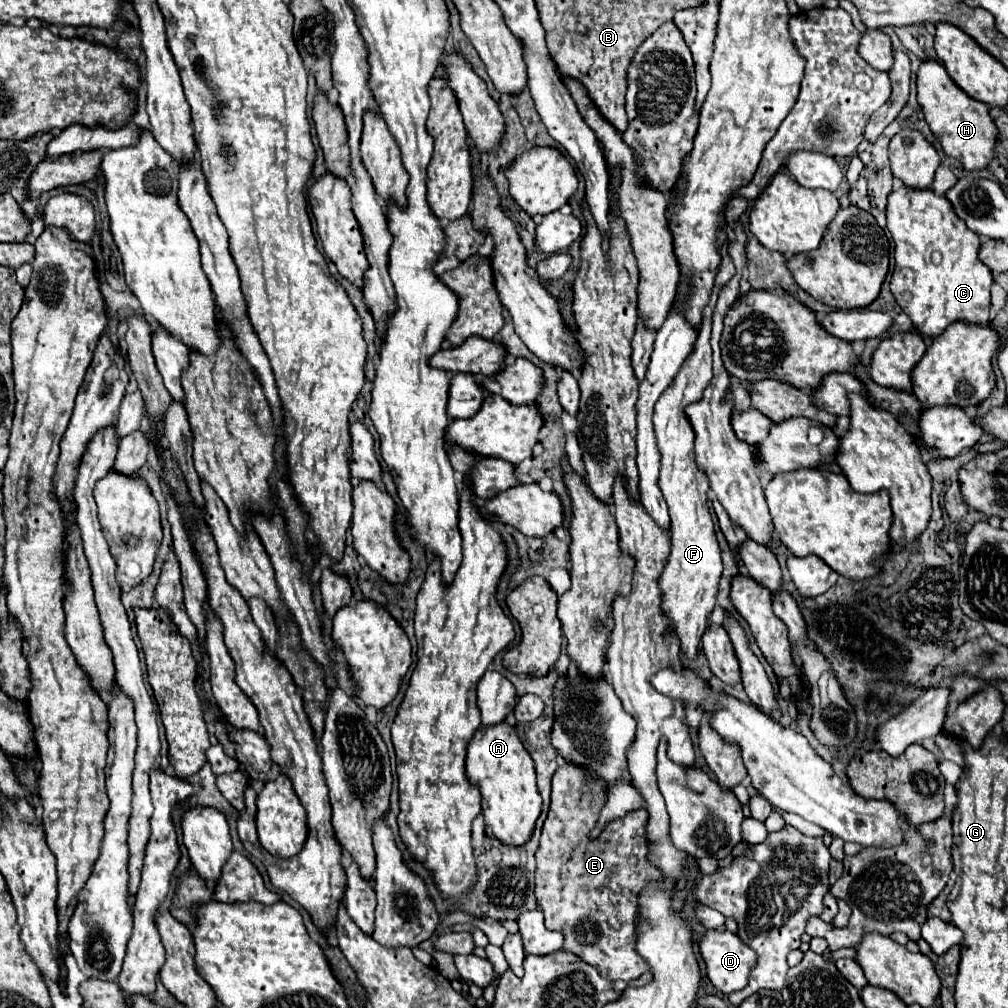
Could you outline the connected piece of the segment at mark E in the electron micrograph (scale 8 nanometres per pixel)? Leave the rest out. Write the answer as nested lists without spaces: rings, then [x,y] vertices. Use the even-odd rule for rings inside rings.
[[[565,762],[557,768],[553,776],[551,790],[551,808],[543,824],[541,842],[537,848],[537,872],[535,872],[535,896],[537,904],[545,914],[545,926],[549,930],[559,930],[565,936],[565,950],[577,954],[587,964],[597,968],[597,972],[607,980],[637,980],[647,972],[647,964],[635,952],[635,896],[643,888],[643,880],[651,876],[647,868],[647,842],[645,842],[645,824],[647,810],[631,810],[623,818],[607,822],[597,838],[591,838],[591,832],[599,820],[599,812],[607,800],[607,780],[599,780],[585,766],[575,762]]]

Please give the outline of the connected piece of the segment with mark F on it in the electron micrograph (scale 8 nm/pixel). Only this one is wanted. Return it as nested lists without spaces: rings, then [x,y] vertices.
[[[727,242],[721,248],[721,266],[719,274],[715,278],[715,286],[711,292],[711,300],[703,310],[703,322],[699,330],[699,338],[693,346],[693,352],[685,358],[679,374],[673,378],[671,388],[663,392],[655,404],[655,434],[657,434],[657,444],[661,450],[661,480],[659,486],[663,490],[665,502],[669,506],[671,514],[671,554],[665,564],[665,570],[659,578],[659,588],[663,596],[661,610],[667,620],[673,624],[675,636],[681,640],[681,650],[689,660],[695,660],[699,656],[701,648],[701,634],[707,630],[709,624],[709,614],[715,608],[715,598],[717,598],[717,584],[721,578],[721,552],[717,544],[717,536],[713,530],[713,520],[709,514],[707,506],[707,482],[701,478],[699,468],[697,468],[697,456],[695,456],[695,432],[691,428],[684,409],[689,404],[697,402],[703,398],[703,390],[709,386],[713,378],[713,366],[711,366],[711,314],[715,310],[717,298],[721,288],[733,278],[733,262],[729,256]]]

